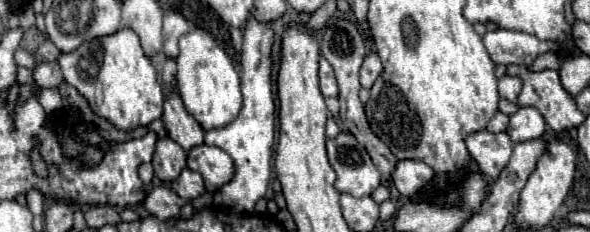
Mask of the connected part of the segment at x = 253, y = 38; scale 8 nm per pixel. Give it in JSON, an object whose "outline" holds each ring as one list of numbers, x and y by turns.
{"outline":[[254,16,248,18,244,26,244,44,242,44,242,98,244,106,234,122,224,128,214,128,206,132,204,142,208,146,218,146,228,152,236,164,236,174,230,184,226,184,218,194,214,194,214,206,238,212,252,214,254,204,266,194,272,170,272,144,274,144,274,96,272,96,272,46,274,46,274,28,272,22,258,22]]}

